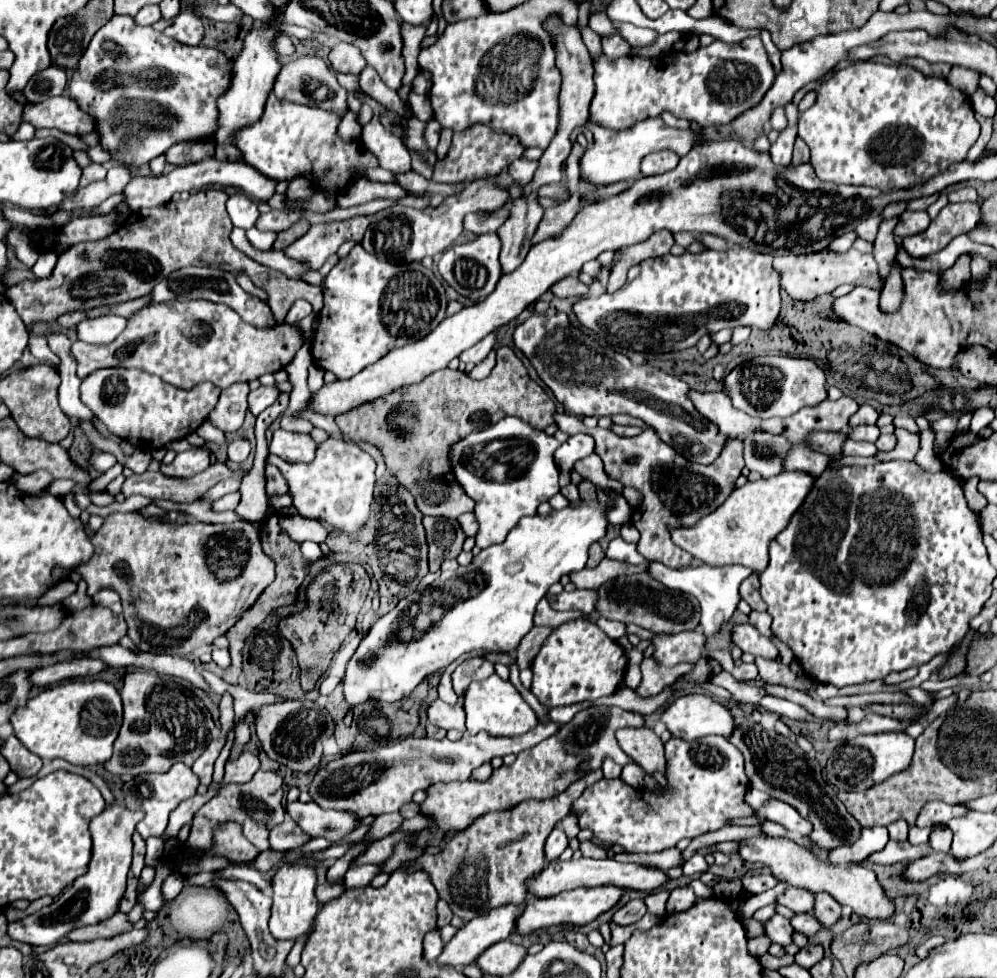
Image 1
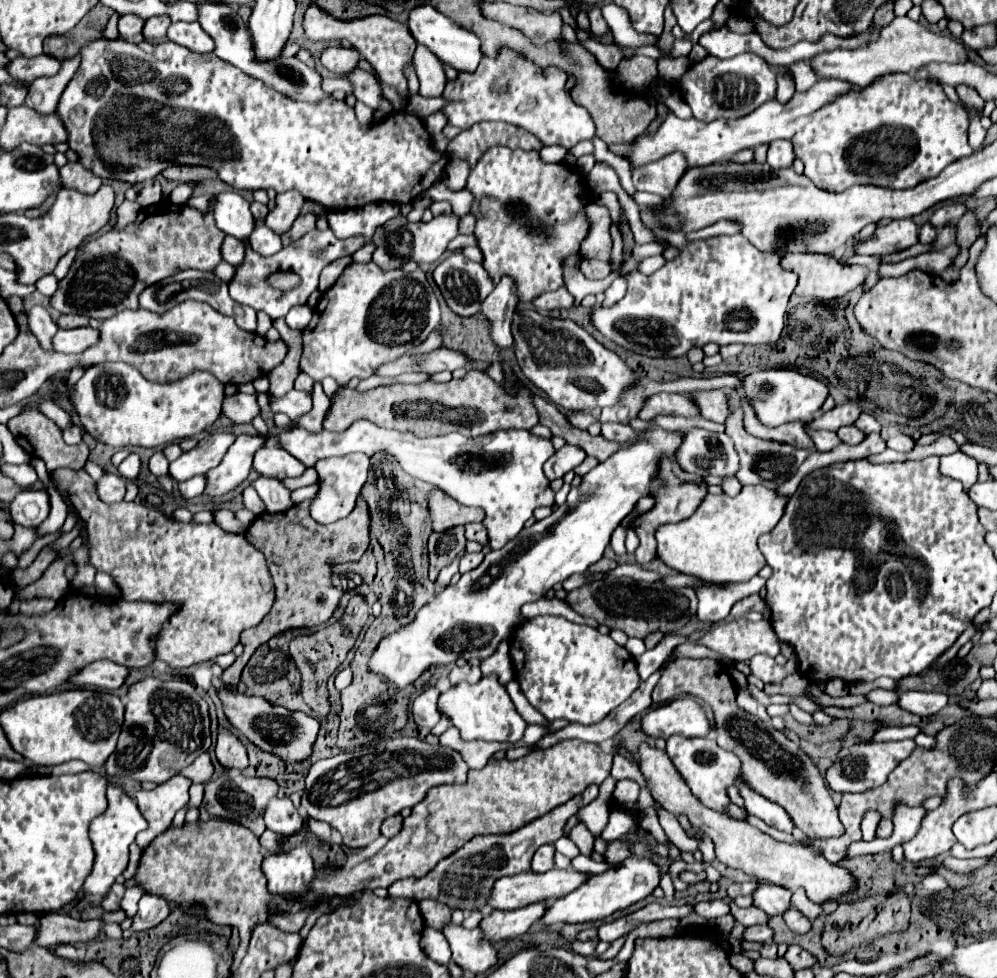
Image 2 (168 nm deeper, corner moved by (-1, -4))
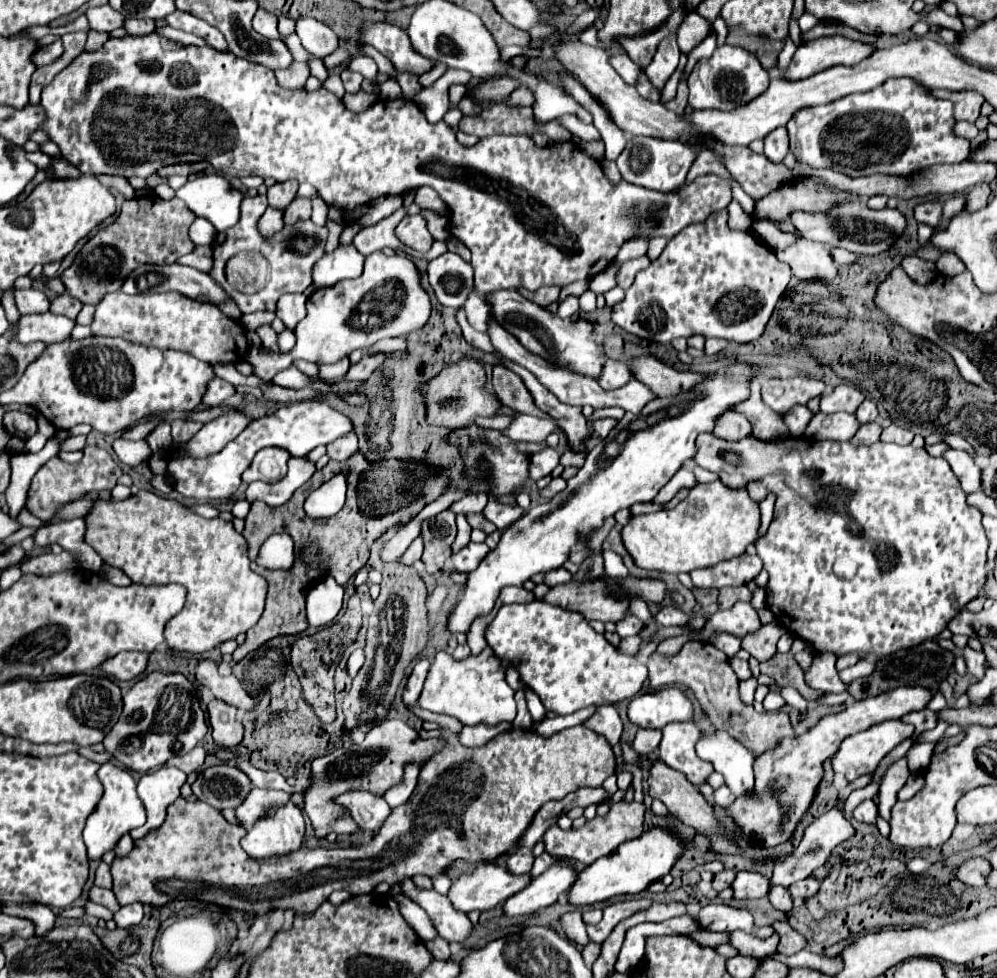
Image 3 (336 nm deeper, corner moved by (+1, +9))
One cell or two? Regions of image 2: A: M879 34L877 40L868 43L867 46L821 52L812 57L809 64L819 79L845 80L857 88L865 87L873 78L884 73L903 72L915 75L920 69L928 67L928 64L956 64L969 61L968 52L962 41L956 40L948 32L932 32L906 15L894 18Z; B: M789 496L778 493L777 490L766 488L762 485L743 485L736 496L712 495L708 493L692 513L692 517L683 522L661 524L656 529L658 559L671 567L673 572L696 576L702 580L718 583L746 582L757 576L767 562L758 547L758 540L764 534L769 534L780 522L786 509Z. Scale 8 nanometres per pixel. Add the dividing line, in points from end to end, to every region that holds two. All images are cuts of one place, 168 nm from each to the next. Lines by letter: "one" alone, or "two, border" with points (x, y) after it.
A: one
B: one

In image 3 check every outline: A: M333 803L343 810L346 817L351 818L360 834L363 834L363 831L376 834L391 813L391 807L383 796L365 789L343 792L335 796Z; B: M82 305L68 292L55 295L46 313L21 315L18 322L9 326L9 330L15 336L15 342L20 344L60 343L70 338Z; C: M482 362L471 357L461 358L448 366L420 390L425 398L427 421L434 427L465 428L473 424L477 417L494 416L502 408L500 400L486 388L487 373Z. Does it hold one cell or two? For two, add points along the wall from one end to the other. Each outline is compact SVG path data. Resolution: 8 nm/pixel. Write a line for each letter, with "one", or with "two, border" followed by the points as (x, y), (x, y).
A: one
B: two, border (48, 310), (57, 314), (63, 314), (74, 320)
C: one

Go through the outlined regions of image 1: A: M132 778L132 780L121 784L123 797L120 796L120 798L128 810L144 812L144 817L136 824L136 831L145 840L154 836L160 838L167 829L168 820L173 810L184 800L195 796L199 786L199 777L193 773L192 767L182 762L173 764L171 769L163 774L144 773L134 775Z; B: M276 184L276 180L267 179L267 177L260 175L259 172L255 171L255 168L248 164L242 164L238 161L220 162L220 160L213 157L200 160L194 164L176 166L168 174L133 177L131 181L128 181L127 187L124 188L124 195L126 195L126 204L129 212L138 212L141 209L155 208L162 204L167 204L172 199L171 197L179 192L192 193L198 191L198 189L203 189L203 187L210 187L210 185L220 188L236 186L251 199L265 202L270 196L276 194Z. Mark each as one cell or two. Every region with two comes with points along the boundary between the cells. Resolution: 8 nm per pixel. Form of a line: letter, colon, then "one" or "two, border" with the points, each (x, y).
A: one
B: one

